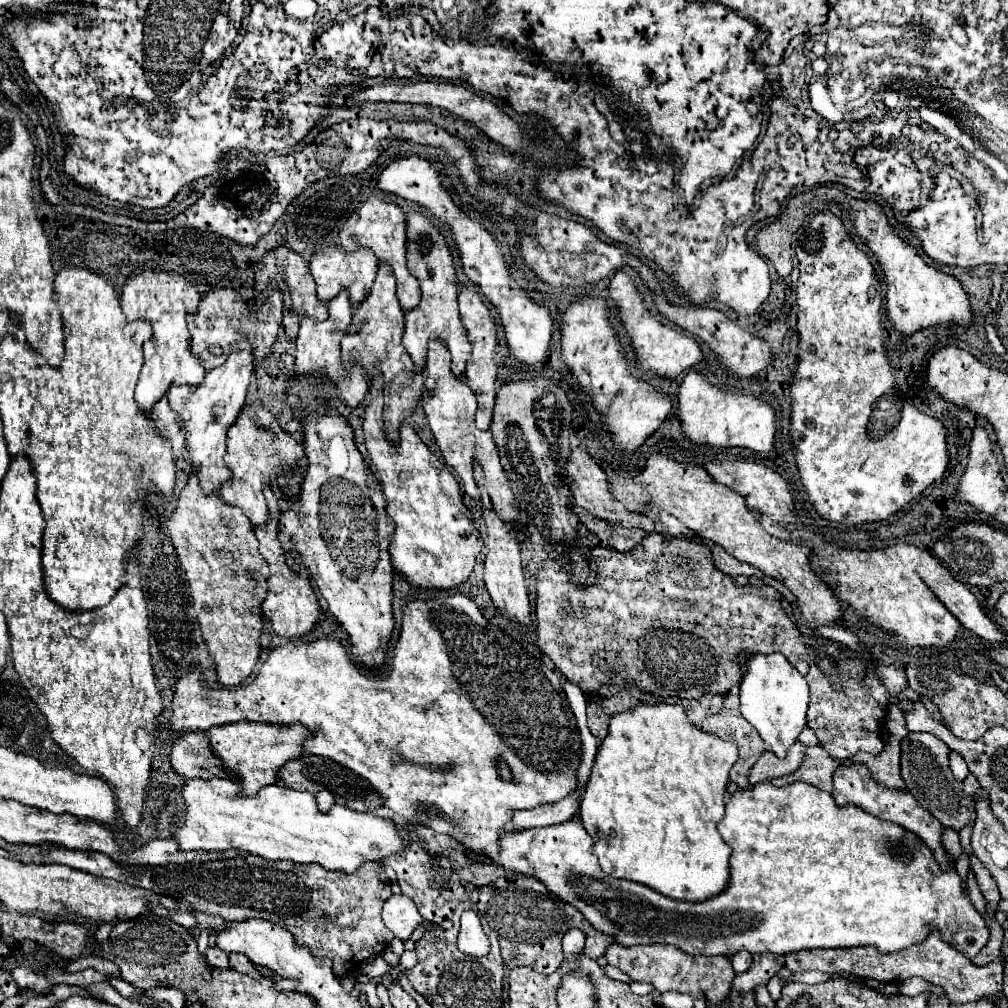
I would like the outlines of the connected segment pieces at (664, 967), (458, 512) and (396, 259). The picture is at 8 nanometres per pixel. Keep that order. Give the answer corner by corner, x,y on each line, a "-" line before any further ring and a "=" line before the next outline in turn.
612,943
606,951
608,965
616,965
624,973
628,973
634,981
648,981
656,987
656,991
678,991
688,993
694,999
706,999
712,1003
724,1001
730,991
730,983
734,979
734,969
730,959
726,957
702,957
702,955
684,955
684,951
676,951
676,947
664,945
648,945
648,947
616,947
=
380,373
374,379
378,379
378,381
374,381
370,387
368,407
366,407
366,417
364,417
364,435
366,435
366,447
370,453
370,459
374,463
378,481
380,481
384,497
386,497
386,511
396,525
394,535
390,539
392,567
398,573
402,573
412,587
454,589
454,587
466,583
474,571
474,565
482,551
480,533
474,527
470,511
462,503
454,475
434,453
430,453
430,449
422,443
422,439
408,425
402,425
402,429
400,429
400,445
392,445
386,439
384,429
382,429
382,389
380,389
382,377
380,377
=
376,197
362,203
360,209
344,223
340,231
340,245
348,253
358,251
360,247
368,247
370,251
374,251
378,263
388,263
392,267
398,285
396,295
402,311
410,311
420,303
420,285
416,283
416,279
406,267
406,215
400,211
396,203
386,203

